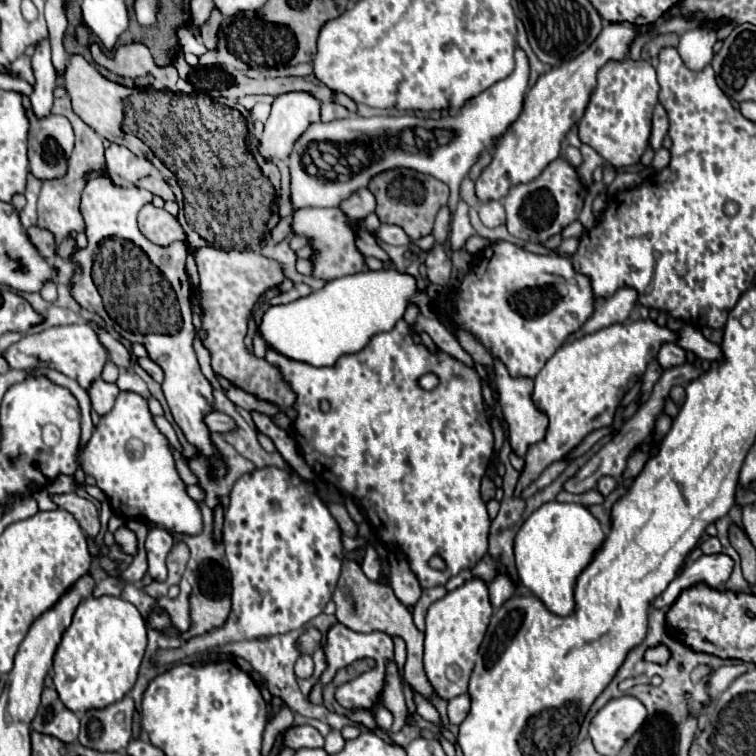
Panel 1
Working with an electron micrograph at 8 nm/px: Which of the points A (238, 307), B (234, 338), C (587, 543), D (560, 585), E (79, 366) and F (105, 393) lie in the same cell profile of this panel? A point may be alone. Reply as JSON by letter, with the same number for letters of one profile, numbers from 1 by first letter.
{"A":1,"B":1,"C":2,"D":2,"E":3,"F":4}

